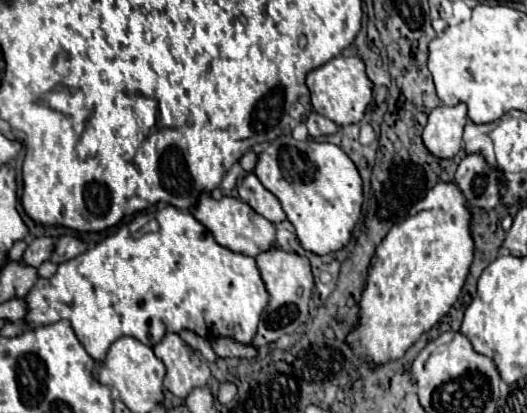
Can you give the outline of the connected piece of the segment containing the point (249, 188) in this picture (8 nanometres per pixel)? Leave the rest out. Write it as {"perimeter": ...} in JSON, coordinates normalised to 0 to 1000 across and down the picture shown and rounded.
{"perimeter":[[[471,419],[459,433],[459,448],[452,453],[452,477],[455,487],[471,492],[490,521],[505,525],[512,540],[531,540],[543,530],[531,487],[497,453],[497,443],[490,438],[490,429],[482,419]]]}

